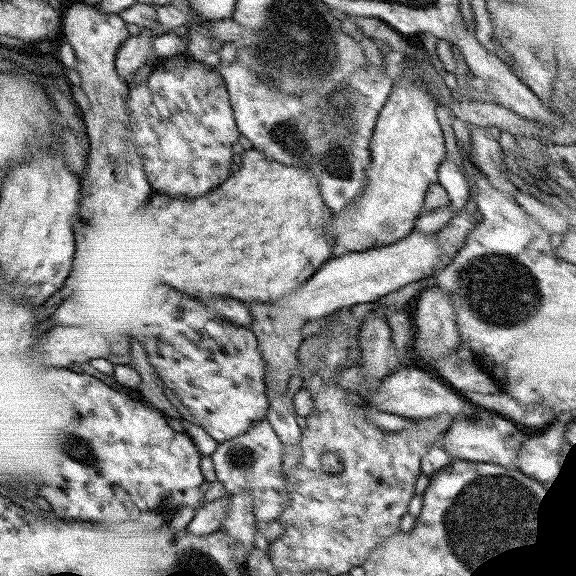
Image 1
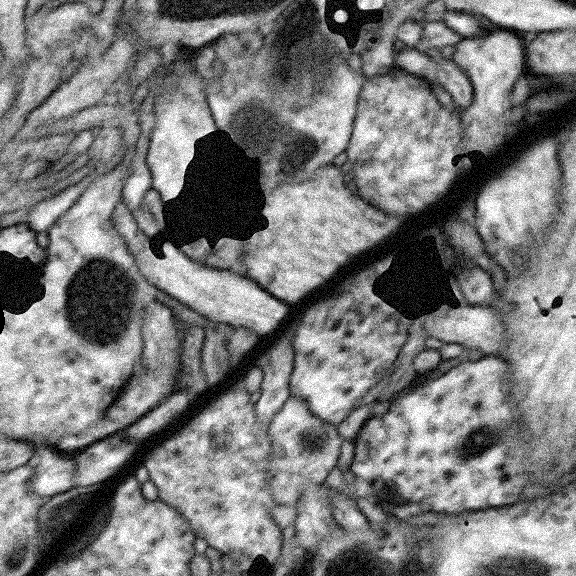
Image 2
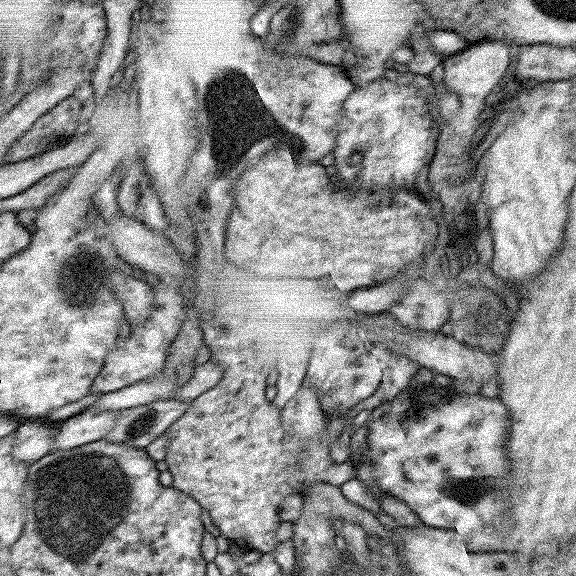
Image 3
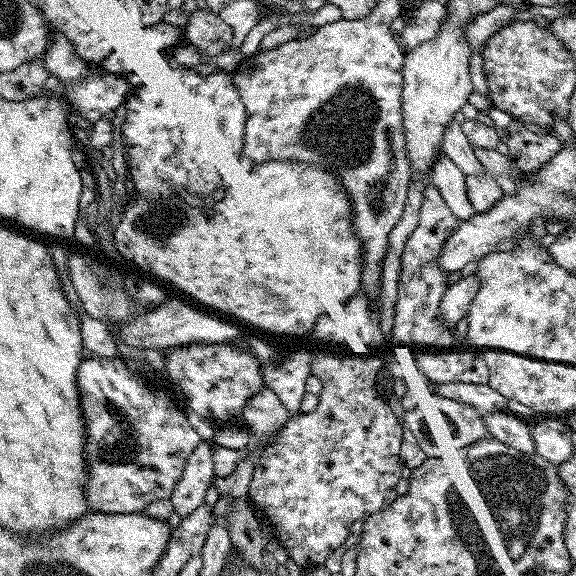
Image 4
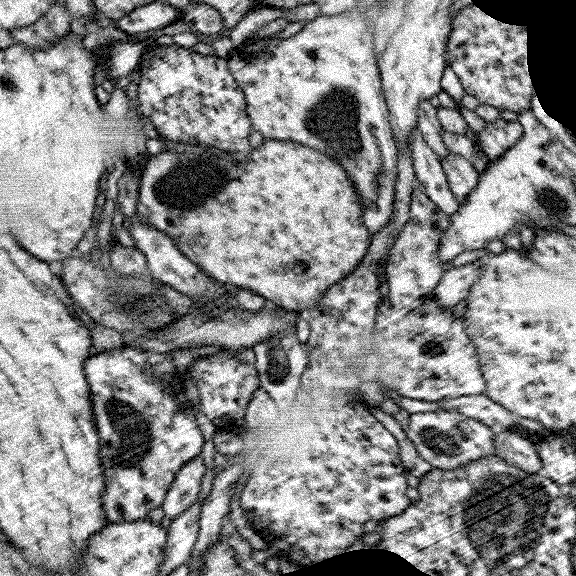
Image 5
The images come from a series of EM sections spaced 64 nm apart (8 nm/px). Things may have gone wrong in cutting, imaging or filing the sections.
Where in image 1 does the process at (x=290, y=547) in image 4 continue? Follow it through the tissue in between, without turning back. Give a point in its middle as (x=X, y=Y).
(x=334, y=523)

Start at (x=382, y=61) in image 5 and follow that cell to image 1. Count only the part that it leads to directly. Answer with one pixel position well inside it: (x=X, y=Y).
(x=408, y=144)

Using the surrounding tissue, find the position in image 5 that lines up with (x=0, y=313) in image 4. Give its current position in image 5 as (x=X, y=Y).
(x=1, y=317)

